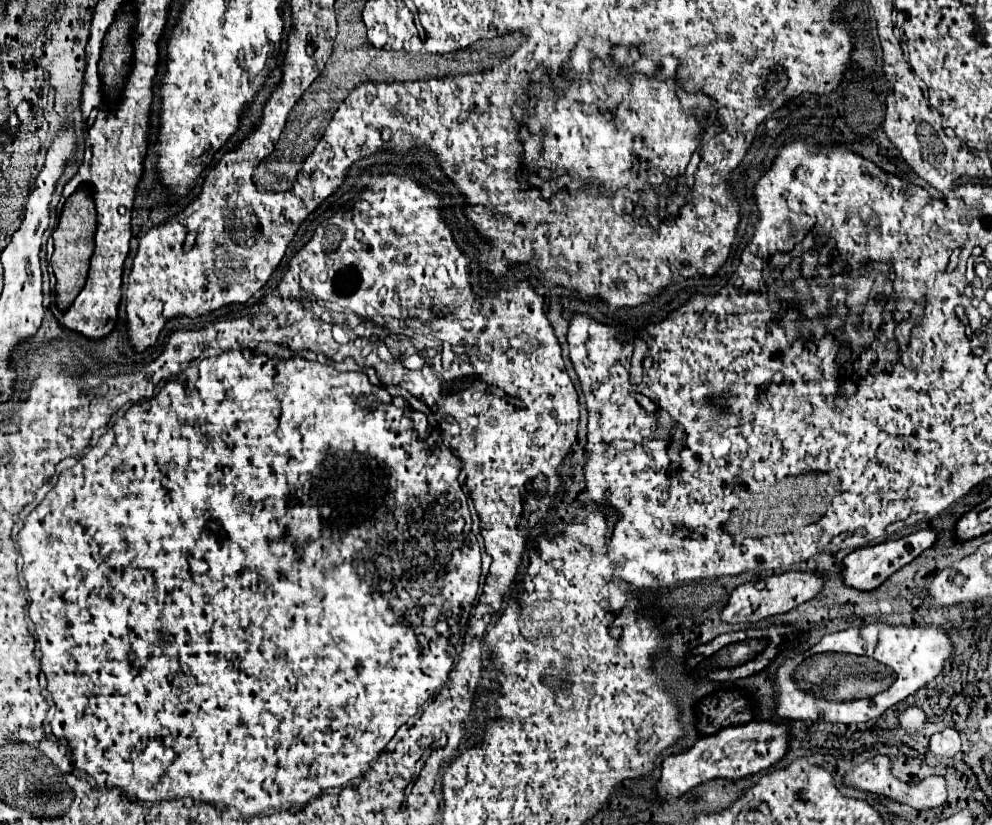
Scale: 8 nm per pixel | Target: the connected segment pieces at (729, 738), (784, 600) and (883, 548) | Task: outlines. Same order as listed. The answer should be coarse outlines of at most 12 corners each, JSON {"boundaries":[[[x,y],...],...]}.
{"boundaries":[[[754,720],[662,764],[678,798],[714,778],[742,780],[786,756],[786,724]],[[784,572],[732,592],[722,620],[754,624],[812,600],[818,572]],[[938,530],[858,548],[844,582],[874,590],[934,546]]]}

